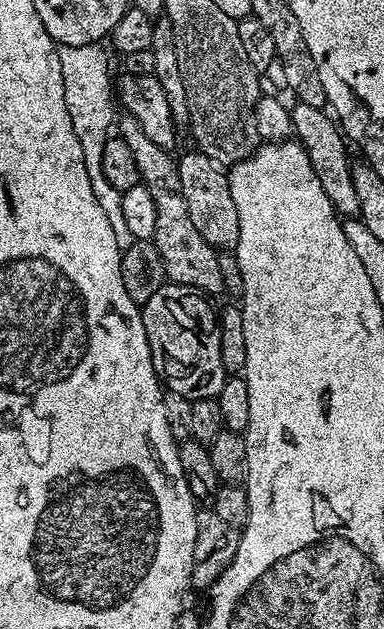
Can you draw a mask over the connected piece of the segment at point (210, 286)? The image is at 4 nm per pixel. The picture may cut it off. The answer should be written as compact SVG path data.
M125 115L120 118L119 136L125 140L127 147L135 154L135 163L139 163L139 175L141 184L151 191L155 198L155 211L158 217L155 218L155 235L152 242L157 246L159 255L163 255L163 267L166 278L174 285L186 285L188 289L195 289L199 293L214 295L221 293L225 288L223 275L219 272L218 250L213 249L195 231L195 223L191 223L191 215L187 212L187 203L181 194L179 187L179 171L174 154L168 149L159 147L143 131L143 127L137 125L134 117Z

